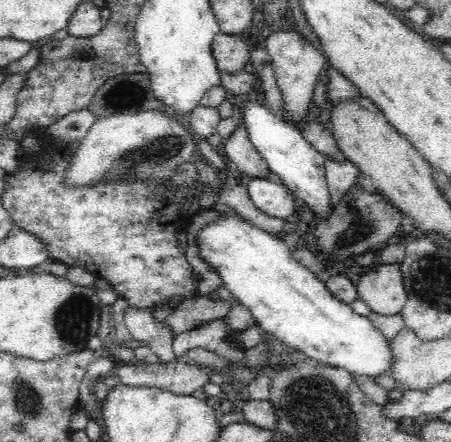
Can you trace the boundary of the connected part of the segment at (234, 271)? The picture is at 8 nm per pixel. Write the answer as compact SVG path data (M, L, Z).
M223 214L221 219L205 225L197 233L199 255L212 267L224 286L245 305L263 329L265 337L276 343L284 343L290 350L303 351L307 357L327 366L345 369L349 374L375 377L389 375L392 355L390 343L367 317L354 313L353 308L339 301L316 276L316 273L301 265L292 257L292 251L273 234L258 229L251 222L242 221L237 215Z

